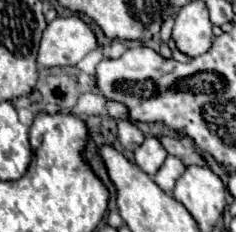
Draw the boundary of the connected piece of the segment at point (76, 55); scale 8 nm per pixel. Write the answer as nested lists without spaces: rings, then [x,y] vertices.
[[[56,17],[44,29],[36,61],[42,67],[76,65],[92,49],[96,49],[96,37],[80,17]]]

